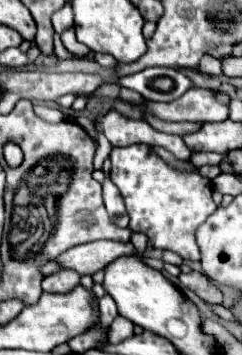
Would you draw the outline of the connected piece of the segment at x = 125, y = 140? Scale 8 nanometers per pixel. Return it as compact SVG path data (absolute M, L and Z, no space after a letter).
M116 109L106 113L98 123L96 129L114 145L114 147L128 147L134 143L144 145L160 145L168 149L176 159L188 161L190 149L184 145L184 141L178 135L166 135L156 129L152 129L144 119L130 119L118 113Z

